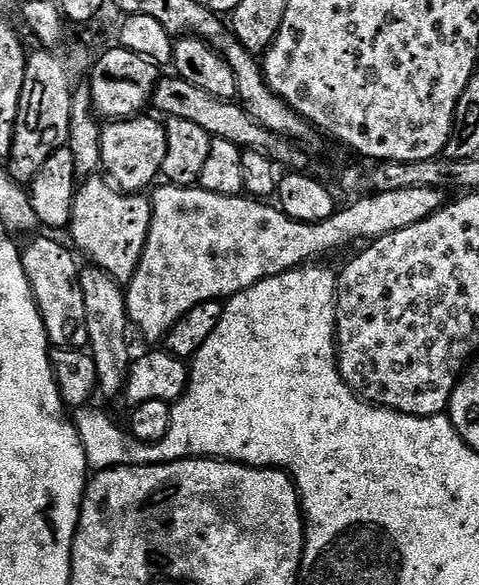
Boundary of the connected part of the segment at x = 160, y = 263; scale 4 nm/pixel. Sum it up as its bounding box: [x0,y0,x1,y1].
[125,184,449,344]

